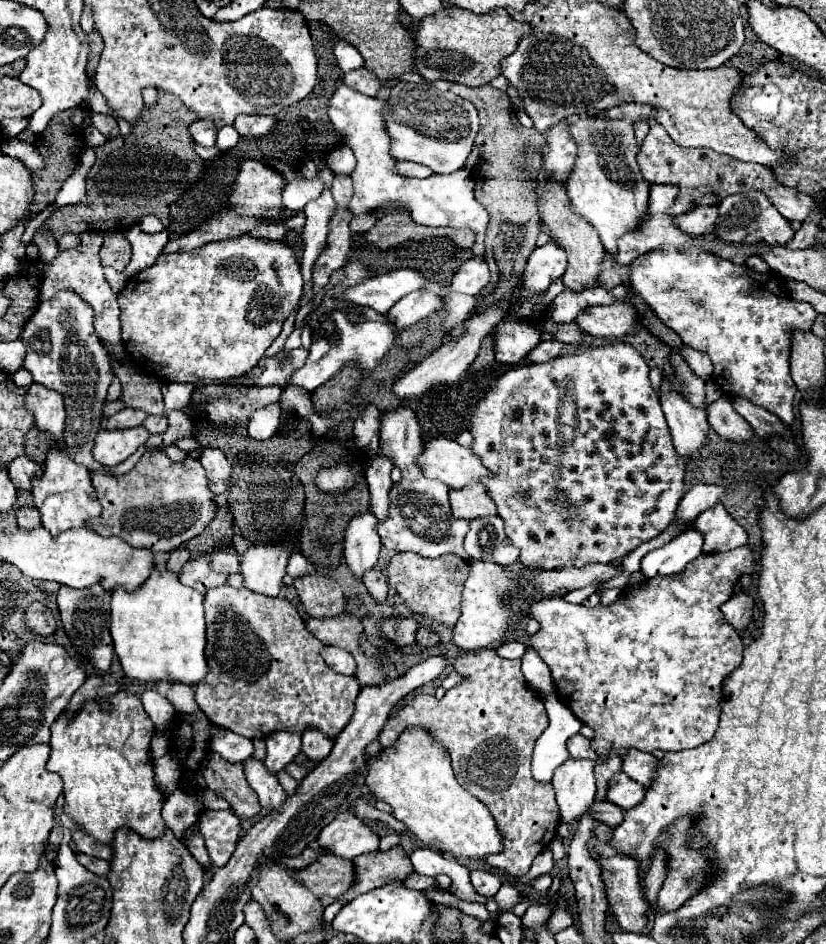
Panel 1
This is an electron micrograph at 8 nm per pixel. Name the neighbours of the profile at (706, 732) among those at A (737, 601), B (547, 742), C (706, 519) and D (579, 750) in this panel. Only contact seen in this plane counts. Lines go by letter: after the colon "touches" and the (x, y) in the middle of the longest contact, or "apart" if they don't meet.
A: touches (723, 615)
B: touches (569, 708)
C: touches (725, 550)
D: touches (594, 750)

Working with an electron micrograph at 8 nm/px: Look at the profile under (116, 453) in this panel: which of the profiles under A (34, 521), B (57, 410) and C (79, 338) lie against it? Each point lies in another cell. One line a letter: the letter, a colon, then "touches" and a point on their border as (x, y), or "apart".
A: apart
B: apart
C: touches (92, 450)

